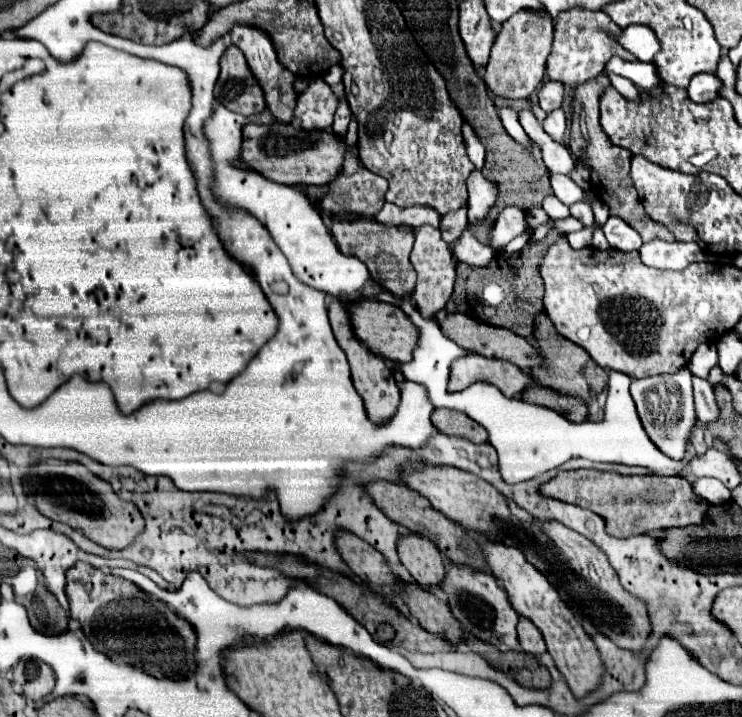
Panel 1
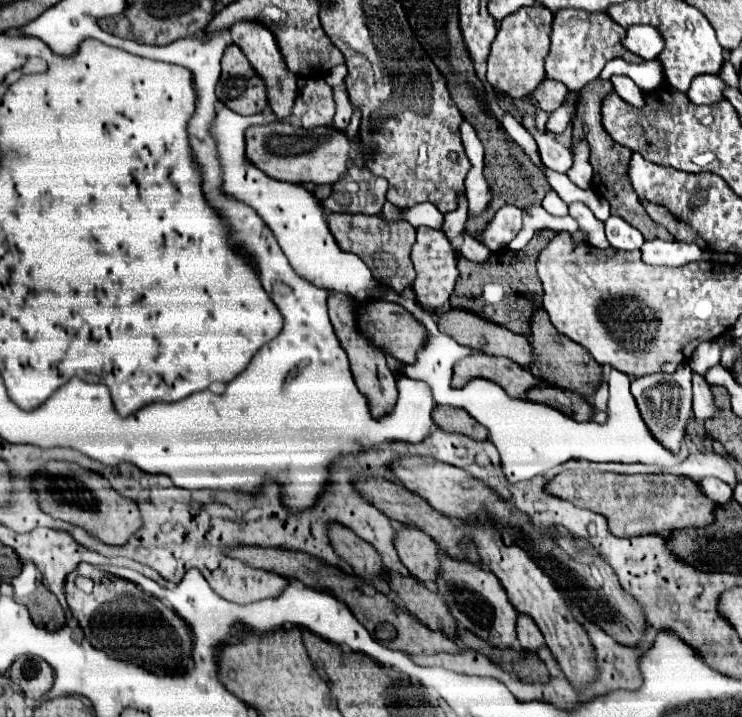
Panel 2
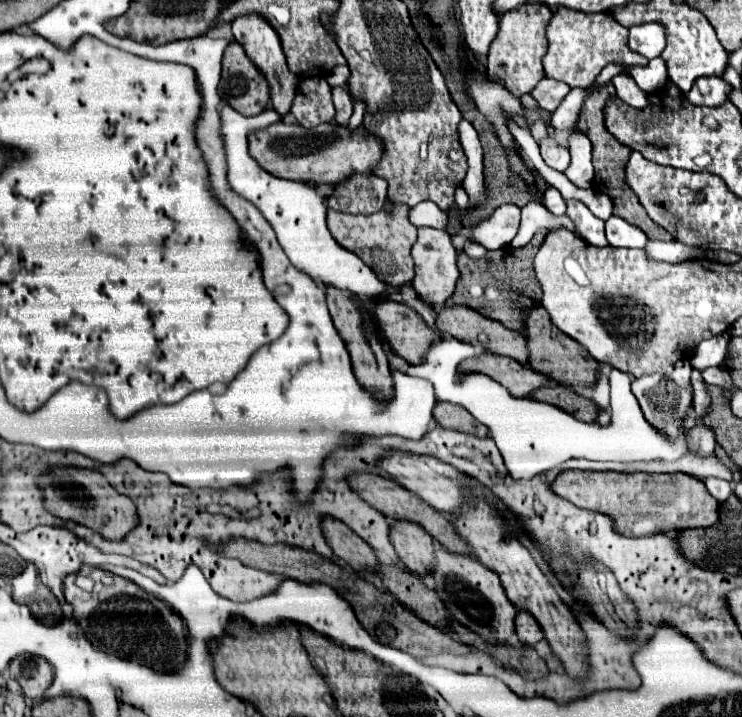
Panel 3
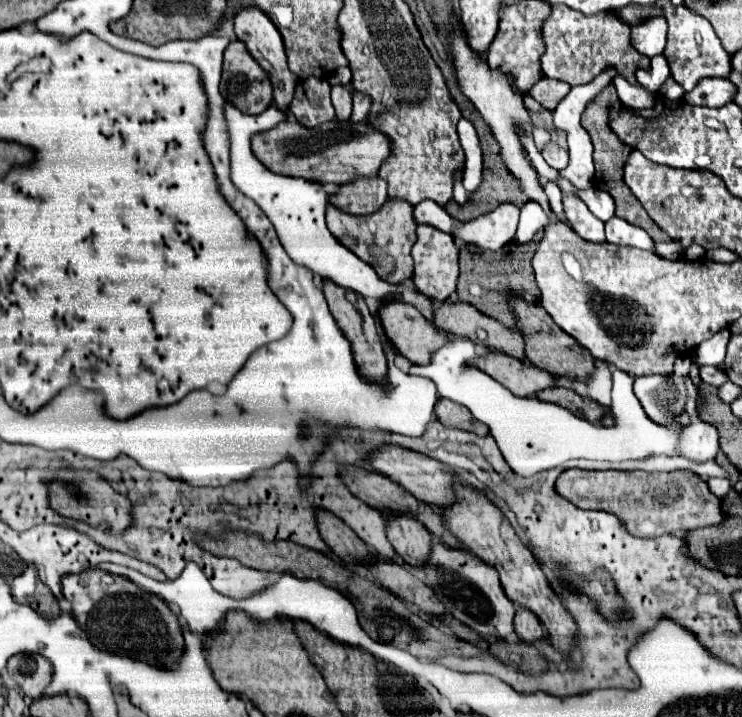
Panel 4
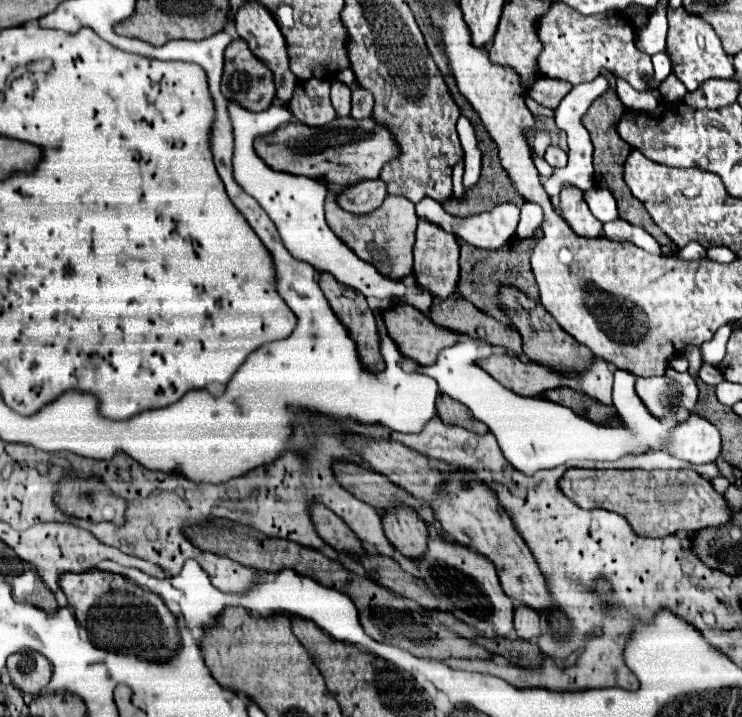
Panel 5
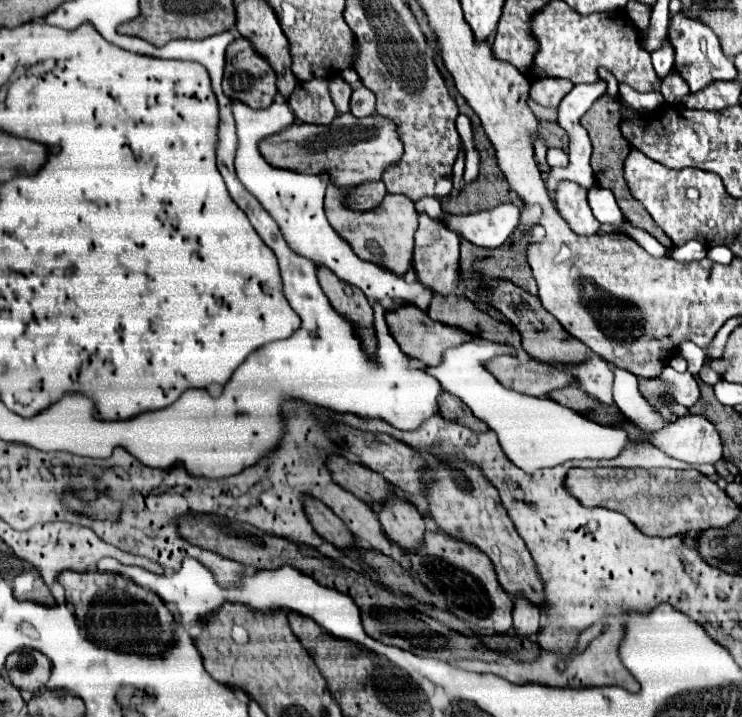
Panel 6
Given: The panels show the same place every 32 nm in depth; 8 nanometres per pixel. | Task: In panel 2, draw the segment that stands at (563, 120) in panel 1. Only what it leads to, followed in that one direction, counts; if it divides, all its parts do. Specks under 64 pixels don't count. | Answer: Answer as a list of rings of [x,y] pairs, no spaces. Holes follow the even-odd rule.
[[[576,90],[570,92],[568,98],[564,100],[564,104],[556,112],[550,114],[550,118],[546,122],[548,132],[556,134],[556,132],[562,132],[562,130],[566,130],[570,126],[570,122],[572,122],[572,100],[576,100]]]

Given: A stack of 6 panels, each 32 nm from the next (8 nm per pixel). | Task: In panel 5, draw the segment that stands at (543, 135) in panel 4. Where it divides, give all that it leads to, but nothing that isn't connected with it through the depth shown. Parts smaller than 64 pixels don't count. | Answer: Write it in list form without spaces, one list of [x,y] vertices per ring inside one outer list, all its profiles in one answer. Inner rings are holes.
[[[535,131],[534,139],[533,139],[533,147],[536,152],[536,154],[543,158],[544,153],[547,149],[547,147],[550,145],[551,140],[550,136],[542,131]]]

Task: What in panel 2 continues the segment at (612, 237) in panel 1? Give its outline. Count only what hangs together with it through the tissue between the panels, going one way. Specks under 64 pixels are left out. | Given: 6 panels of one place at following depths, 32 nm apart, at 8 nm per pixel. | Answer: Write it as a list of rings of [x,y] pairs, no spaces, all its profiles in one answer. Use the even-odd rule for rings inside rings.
[[[610,216],[606,220],[606,238],[612,248],[622,248],[622,250],[636,250],[642,248],[642,244],[646,242],[644,236],[636,232],[636,228],[632,228],[626,220],[618,216]]]

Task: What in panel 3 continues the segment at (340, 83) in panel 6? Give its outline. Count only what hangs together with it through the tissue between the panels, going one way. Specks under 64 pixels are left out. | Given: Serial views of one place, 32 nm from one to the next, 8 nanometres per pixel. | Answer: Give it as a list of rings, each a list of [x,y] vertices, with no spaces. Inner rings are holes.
[[[332,88],[332,100],[336,106],[336,122],[338,124],[348,124],[350,116],[352,116],[352,96],[346,88]]]

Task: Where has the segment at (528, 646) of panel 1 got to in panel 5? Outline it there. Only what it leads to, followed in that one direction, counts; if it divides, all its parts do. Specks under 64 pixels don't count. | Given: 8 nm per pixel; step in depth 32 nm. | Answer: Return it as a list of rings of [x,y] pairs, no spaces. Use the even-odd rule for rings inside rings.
[[[518,604],[514,610],[514,628],[518,638],[534,640],[542,634],[540,628],[540,614],[534,608],[528,608],[526,604]]]

